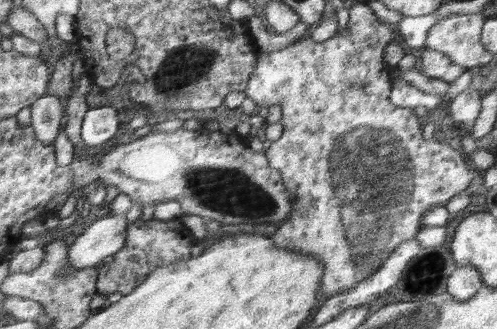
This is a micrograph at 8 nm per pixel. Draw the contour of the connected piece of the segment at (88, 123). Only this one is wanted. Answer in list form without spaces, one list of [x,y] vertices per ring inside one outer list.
[[[98,107],[89,109],[81,125],[81,138],[85,145],[102,146],[115,137],[121,122],[119,117],[119,107]]]

